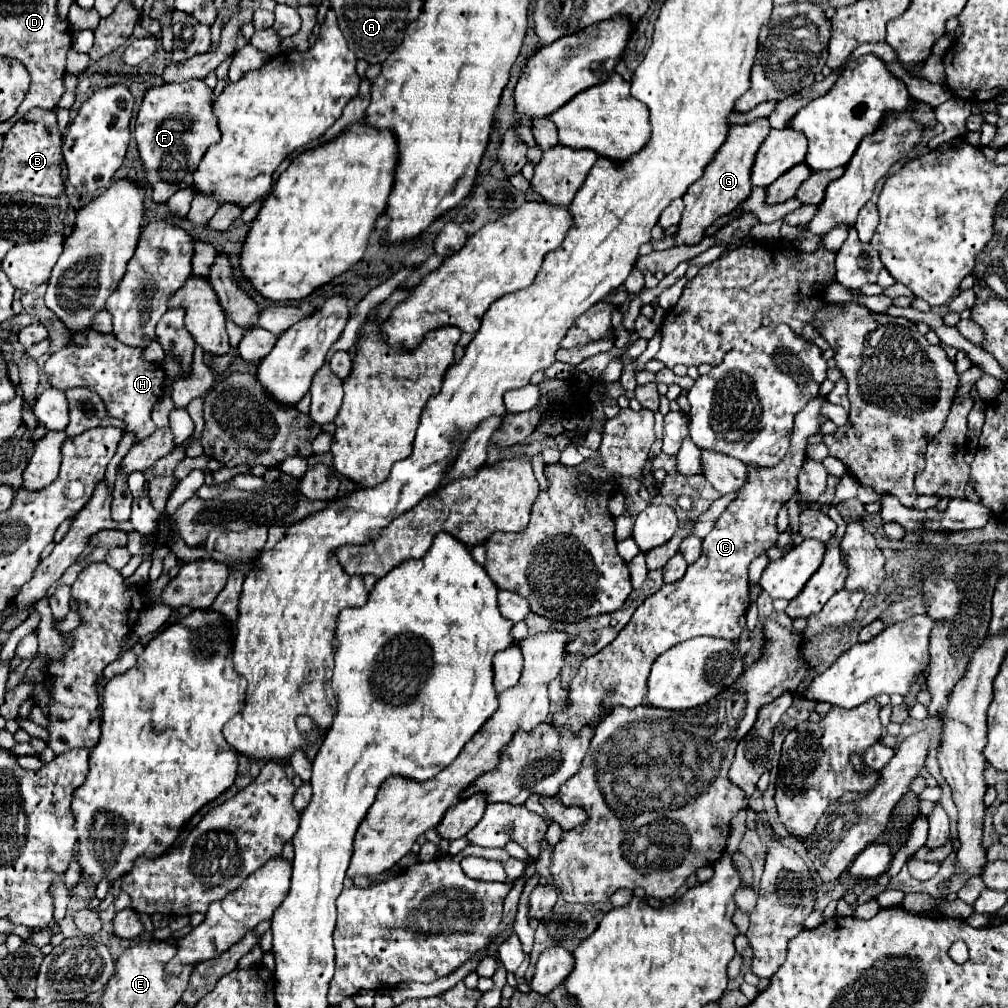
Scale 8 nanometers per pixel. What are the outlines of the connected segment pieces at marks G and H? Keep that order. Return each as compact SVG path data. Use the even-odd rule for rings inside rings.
M757 118L751 124L733 124L729 130L727 142L721 146L713 162L705 168L705 174L689 186L689 190L683 196L685 210L683 218L679 222L677 230L677 244L697 244L701 242L705 228L709 228L719 216L729 214L741 200L745 200L751 194L751 182L749 174L753 168L753 158L757 156L757 150L761 148L763 138L769 134L769 118Z
M97 330L71 334L61 350L51 354L45 362L45 376L49 384L61 392L83 386L97 392L105 402L109 416L121 418L127 424L127 432L135 432L137 440L153 434L155 424L151 410L163 396L165 372L157 362L145 360L145 348L125 346L117 342L113 334L101 334Z

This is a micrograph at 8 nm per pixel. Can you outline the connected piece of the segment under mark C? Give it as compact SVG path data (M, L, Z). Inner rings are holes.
M817 396L813 402L809 402L809 406L805 406L801 414L797 414L791 446L777 466L747 466L745 484L737 492L735 500L731 500L725 512L719 516L715 528L703 538L703 554L695 564L687 568L685 576L679 582L663 584L655 594L647 596L645 602L641 602L635 610L629 624L619 632L619 636L601 652L581 662L575 678L569 684L573 700L569 708L561 708L559 714L553 716L553 724L573 730L581 730L583 726L597 726L597 720L605 716L599 706L605 690L615 690L615 706L639 706L647 694L651 664L659 654L679 642L695 636L731 640L739 638L739 618L749 608L749 564L769 548L775 548L779 534L775 526L777 514L797 488L797 474L807 458L807 440L819 432L821 424L827 420L827 416L821 414L825 402L825 396Z

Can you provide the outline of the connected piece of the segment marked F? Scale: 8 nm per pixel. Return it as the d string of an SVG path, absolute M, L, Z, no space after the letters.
M187 80L181 84L163 84L157 88L147 90L143 104L137 114L135 122L135 140L139 146L139 154L145 166L145 178L153 188L153 200L155 202L167 202L177 190L189 188L193 184L193 174L207 152L211 144L215 144L221 138L217 128L217 118L213 114L213 90L203 80Z

